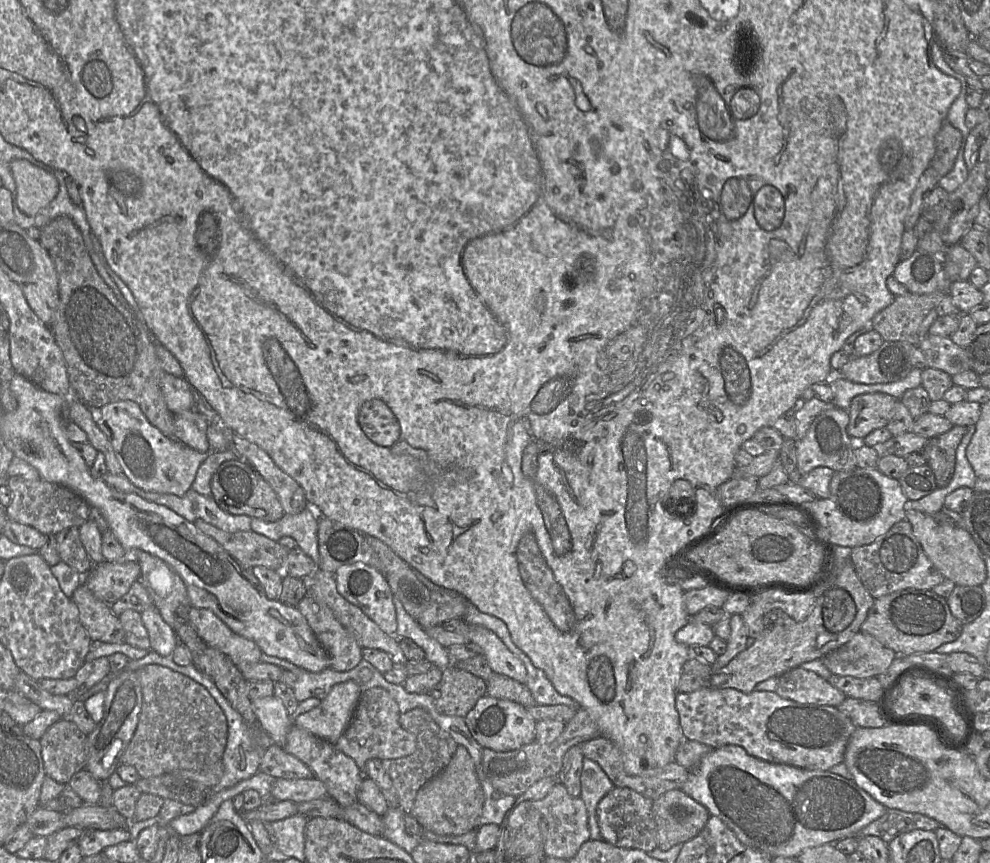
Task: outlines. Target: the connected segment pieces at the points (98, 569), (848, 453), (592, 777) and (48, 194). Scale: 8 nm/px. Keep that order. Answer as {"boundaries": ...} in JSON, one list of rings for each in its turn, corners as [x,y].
{"boundaries":[[[[104,561],[95,564],[91,572],[83,577],[82,583],[97,599],[111,605],[129,591],[140,574],[141,567],[137,561]]],[[[837,407],[821,412],[814,419],[805,436],[796,440],[797,469],[802,476],[817,467],[829,467],[834,471],[852,470],[857,467],[854,449],[859,442],[847,434],[848,423],[847,410]]],[[[585,757],[580,782],[580,797],[585,803],[588,813],[590,840],[600,841],[602,840],[602,835],[597,820],[597,807],[602,798],[615,786],[599,764]]],[[[25,159],[13,160],[10,170],[16,184],[15,202],[23,213],[35,216],[56,197],[59,182],[53,174]]]]}

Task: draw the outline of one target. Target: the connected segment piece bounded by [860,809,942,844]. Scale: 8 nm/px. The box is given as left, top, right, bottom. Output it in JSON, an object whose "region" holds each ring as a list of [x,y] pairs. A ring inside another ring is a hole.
{"region":[[[887,809],[882,816],[861,829],[860,836],[878,836],[888,844],[902,833],[915,829],[935,831],[940,826],[942,824],[937,820],[920,813]]]}

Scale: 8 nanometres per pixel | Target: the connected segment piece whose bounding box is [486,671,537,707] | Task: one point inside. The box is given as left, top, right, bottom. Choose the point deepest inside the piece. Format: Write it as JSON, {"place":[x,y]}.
{"place":[499,686]}

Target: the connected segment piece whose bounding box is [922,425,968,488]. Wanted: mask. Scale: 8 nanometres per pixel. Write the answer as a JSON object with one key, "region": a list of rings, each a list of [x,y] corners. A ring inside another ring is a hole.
{"region":[[[954,426],[947,432],[928,439],[923,447],[927,465],[931,468],[937,488],[946,487],[955,470],[956,450],[968,428]]]}

